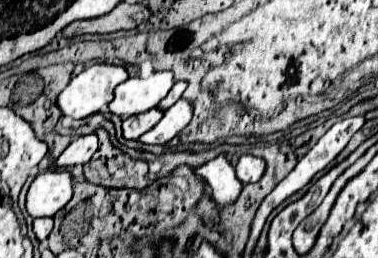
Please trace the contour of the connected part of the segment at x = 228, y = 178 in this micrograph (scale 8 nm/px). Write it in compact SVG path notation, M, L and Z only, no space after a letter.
M223 154L217 156L215 160L209 160L207 164L195 168L195 174L203 180L207 180L207 184L211 188L211 196L219 208L235 202L235 198L239 196L239 192L243 188L243 184L235 176L235 168Z

